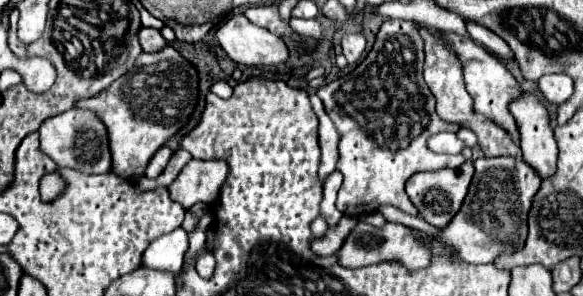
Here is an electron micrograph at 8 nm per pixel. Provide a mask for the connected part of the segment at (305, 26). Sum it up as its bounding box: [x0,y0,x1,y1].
[290,18,324,42]

